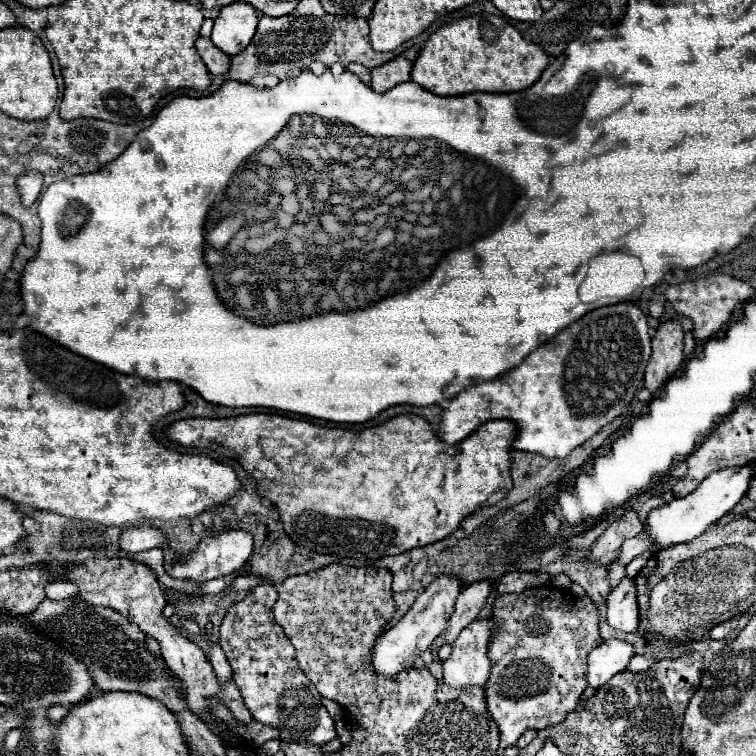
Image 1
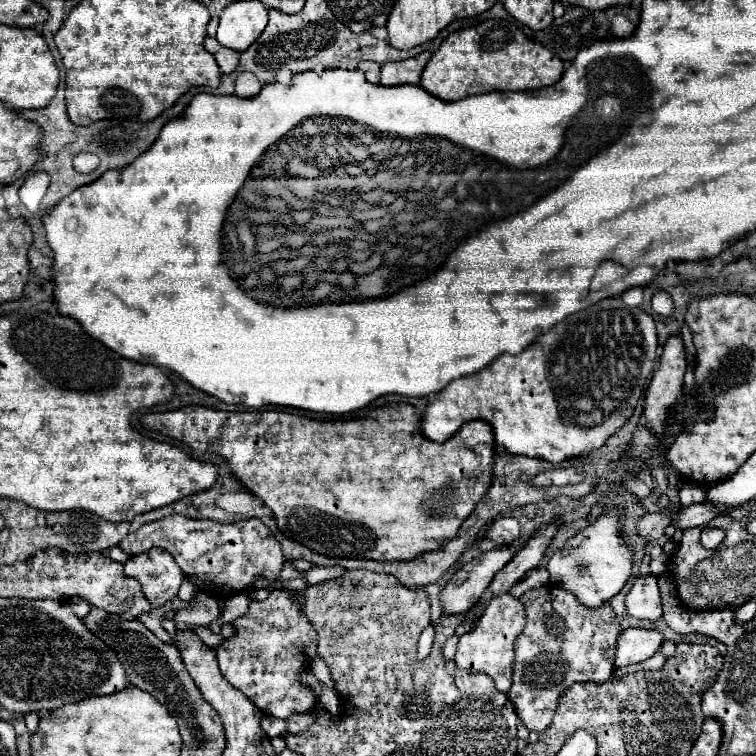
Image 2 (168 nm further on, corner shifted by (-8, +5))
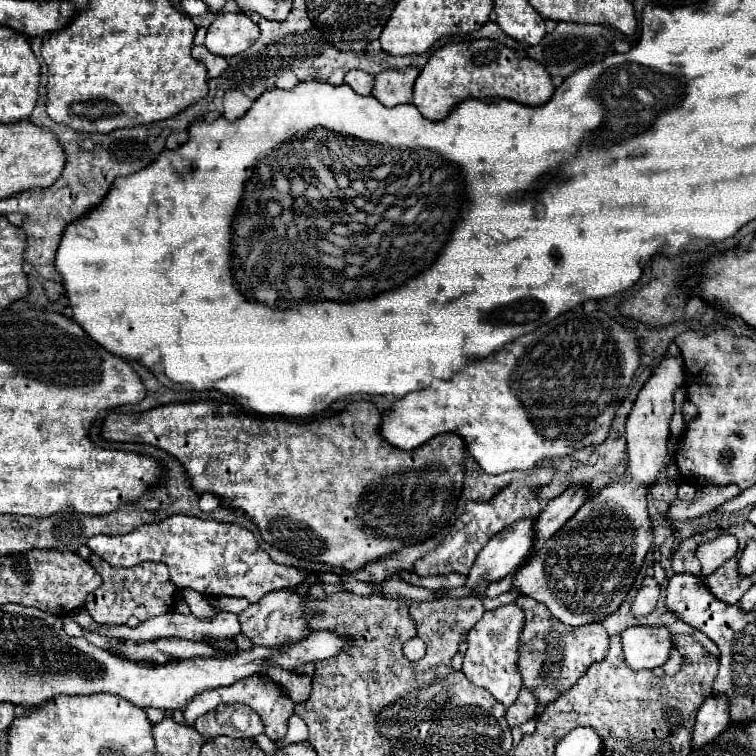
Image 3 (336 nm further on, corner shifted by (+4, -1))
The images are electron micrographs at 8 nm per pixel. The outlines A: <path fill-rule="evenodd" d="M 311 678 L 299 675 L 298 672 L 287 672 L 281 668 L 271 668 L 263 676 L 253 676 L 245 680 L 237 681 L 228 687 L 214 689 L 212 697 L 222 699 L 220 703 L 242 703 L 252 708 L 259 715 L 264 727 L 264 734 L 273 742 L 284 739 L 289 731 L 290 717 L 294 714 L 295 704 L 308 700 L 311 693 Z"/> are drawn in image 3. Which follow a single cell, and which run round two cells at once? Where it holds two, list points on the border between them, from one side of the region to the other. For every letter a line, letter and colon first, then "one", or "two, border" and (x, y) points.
A: two, border (264, 674), (273, 680), (295, 703)

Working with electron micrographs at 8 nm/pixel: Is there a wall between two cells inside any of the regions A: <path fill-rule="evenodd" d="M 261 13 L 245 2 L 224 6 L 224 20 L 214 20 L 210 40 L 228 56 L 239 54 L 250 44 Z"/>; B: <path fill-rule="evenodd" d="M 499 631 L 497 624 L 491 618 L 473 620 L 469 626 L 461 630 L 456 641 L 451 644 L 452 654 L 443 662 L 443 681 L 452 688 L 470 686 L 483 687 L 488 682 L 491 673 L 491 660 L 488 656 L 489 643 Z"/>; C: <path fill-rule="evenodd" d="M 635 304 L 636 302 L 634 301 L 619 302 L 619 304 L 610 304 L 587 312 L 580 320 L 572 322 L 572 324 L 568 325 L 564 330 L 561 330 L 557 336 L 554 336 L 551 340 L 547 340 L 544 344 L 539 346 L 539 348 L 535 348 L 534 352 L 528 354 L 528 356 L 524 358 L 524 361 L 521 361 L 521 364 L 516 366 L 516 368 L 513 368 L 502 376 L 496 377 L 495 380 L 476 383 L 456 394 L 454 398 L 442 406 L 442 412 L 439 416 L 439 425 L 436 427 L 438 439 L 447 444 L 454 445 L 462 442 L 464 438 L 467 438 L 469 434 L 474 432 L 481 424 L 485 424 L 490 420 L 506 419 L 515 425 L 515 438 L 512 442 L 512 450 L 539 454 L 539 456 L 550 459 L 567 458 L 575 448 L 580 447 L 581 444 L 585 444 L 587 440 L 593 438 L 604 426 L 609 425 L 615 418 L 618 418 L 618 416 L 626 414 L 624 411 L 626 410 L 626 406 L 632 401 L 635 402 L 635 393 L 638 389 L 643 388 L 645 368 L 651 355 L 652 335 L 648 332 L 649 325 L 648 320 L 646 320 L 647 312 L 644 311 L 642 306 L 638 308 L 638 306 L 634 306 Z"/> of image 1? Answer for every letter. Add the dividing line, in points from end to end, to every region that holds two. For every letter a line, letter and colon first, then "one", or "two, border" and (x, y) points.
A: one
B: one
C: one

